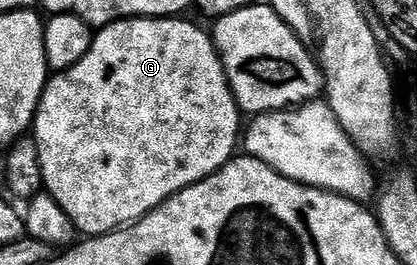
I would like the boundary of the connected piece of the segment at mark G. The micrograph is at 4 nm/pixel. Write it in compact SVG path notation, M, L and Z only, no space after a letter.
M182 17L117 19L95 34L88 53L76 67L57 72L46 84L42 100L38 102L38 112L35 114L32 128L32 138L40 149L42 181L45 190L59 203L61 209L64 209L64 213L71 218L83 236L108 235L111 231L137 223L178 191L207 179L209 175L215 175L225 163L235 158L237 151L234 150L237 147L239 149L240 136L244 131L243 112L230 92L230 85L226 81L222 62L218 59L218 51L214 48L211 32L201 31L196 24L185 23L184 20Z

